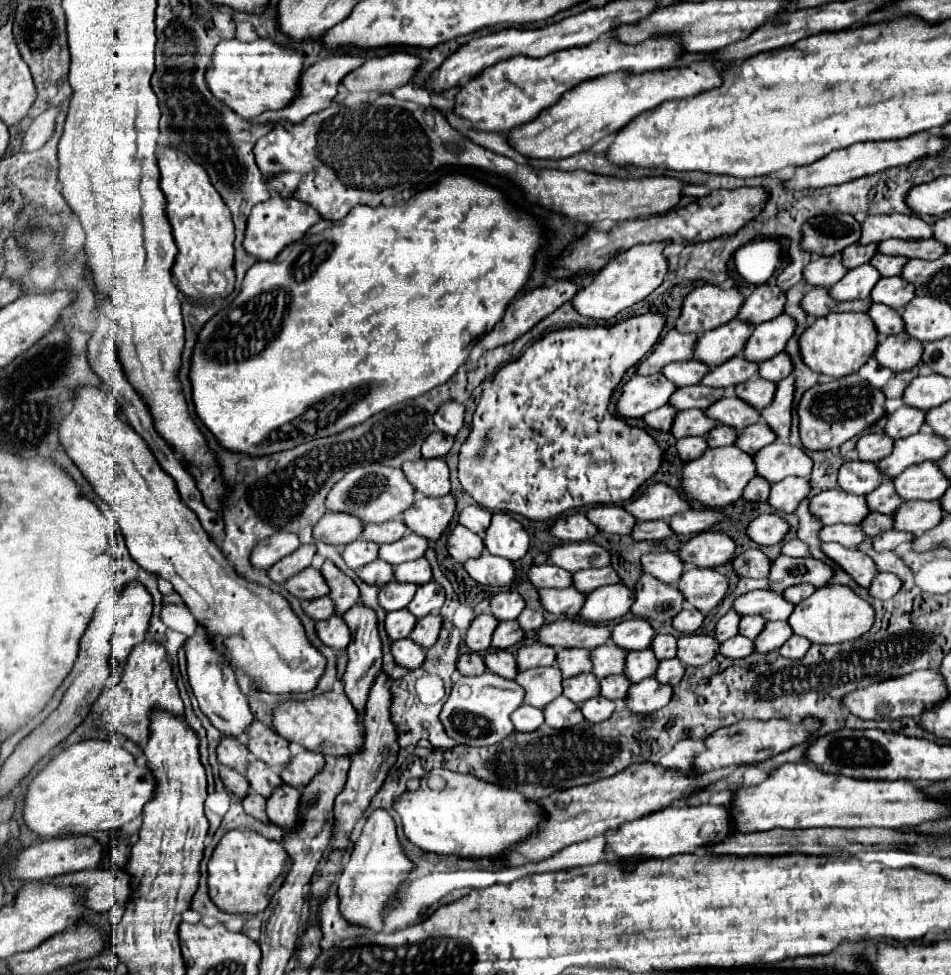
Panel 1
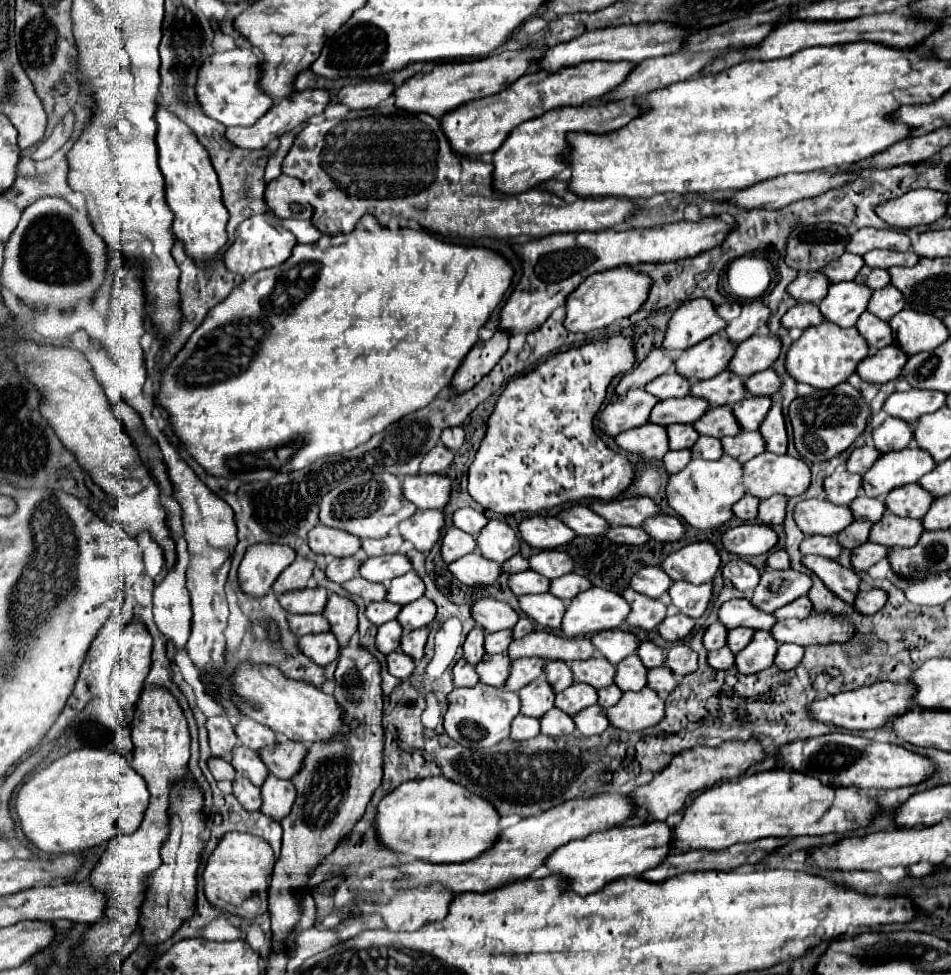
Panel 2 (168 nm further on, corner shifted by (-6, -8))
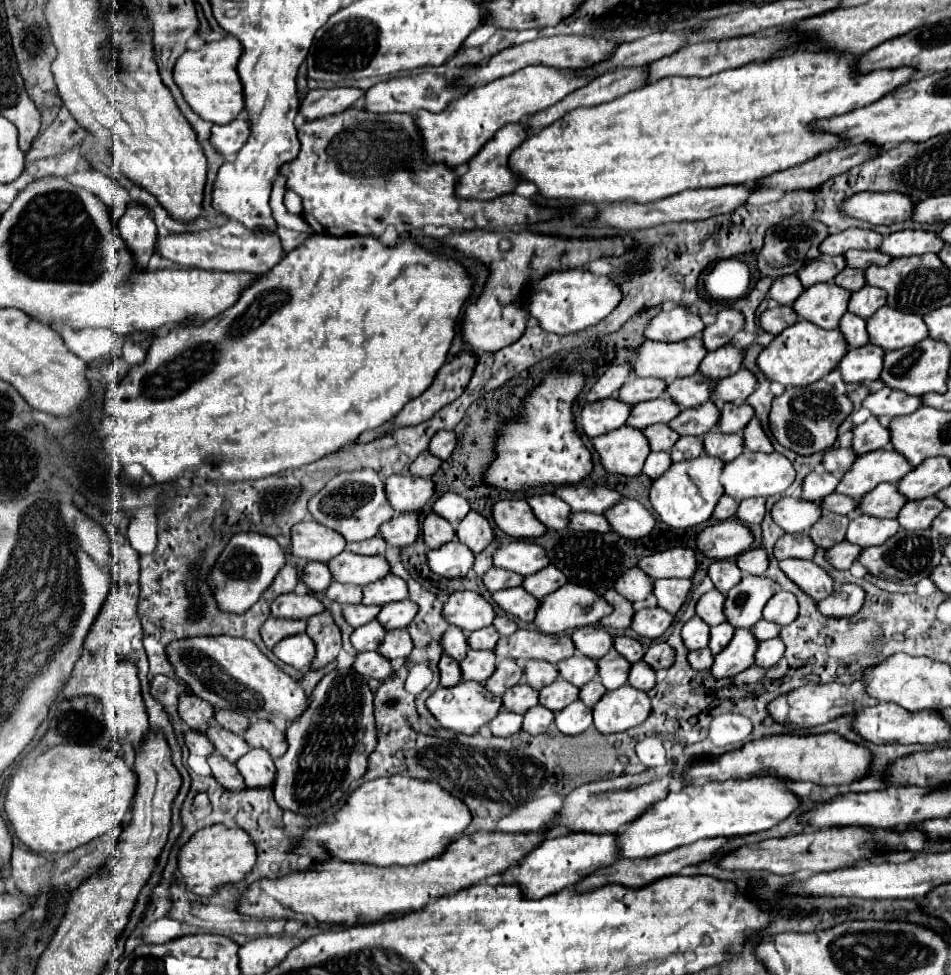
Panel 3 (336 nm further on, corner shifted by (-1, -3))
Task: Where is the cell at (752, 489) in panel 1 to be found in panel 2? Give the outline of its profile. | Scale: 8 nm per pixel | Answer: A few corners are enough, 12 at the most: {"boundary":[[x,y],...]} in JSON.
{"boundary":[[751,496],[733,506],[741,520],[755,520],[761,500]]}

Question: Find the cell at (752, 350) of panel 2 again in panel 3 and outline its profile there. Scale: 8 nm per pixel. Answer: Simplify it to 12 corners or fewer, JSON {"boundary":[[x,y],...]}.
{"boundary":[[732,345],[710,351],[698,371],[714,381],[736,373],[742,351]]}

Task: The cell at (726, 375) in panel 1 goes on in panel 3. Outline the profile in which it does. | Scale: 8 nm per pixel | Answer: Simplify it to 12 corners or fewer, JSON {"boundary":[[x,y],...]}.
{"boundary":[[700,373],[670,381],[666,393],[692,409],[710,399],[714,381]]}

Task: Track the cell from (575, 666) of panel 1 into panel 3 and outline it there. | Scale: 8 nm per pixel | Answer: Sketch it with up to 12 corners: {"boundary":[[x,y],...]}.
{"boundary":[[526,661],[524,677],[532,689],[556,681],[558,671],[546,661]]}

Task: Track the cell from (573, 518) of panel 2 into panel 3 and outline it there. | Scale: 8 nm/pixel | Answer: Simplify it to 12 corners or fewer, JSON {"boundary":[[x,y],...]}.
{"boundary":[[550,493],[526,501],[548,529],[566,529],[570,507]]}

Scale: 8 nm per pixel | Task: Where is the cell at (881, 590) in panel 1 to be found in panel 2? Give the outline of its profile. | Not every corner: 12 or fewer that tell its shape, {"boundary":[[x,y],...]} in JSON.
{"boundary":[[863,588],[855,608],[875,614],[887,604],[887,592],[881,588]]}

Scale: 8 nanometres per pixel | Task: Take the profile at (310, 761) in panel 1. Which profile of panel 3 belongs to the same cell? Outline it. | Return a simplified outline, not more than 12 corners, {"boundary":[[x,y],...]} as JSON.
{"boundary":[[268,719],[250,723],[244,739],[278,759],[288,747],[284,731]]}

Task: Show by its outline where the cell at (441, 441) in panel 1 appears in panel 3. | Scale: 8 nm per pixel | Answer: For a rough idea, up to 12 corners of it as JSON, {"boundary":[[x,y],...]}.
{"boundary":[[424,451],[412,461],[410,473],[432,477],[442,463]]}

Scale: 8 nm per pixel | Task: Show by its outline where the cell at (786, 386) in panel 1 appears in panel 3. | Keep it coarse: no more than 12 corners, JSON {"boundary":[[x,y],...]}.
{"boundary":[[756,417],[742,431],[744,447],[772,453],[770,439]]}

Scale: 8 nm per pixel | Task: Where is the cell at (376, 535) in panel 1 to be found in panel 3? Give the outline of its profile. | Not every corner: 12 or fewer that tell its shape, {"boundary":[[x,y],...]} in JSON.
{"boundary":[[378,535],[348,543],[346,551],[358,555],[384,555],[386,543]]}

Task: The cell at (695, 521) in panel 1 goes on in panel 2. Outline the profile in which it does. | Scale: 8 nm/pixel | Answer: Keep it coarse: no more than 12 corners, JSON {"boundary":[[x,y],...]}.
{"boundary":[[667,514],[645,520],[653,540],[677,542],[687,526]]}

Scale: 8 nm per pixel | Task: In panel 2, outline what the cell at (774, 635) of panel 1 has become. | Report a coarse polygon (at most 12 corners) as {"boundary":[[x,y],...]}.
{"boundary":[[757,630],[737,654],[737,670],[753,674],[769,668],[781,642]]}

